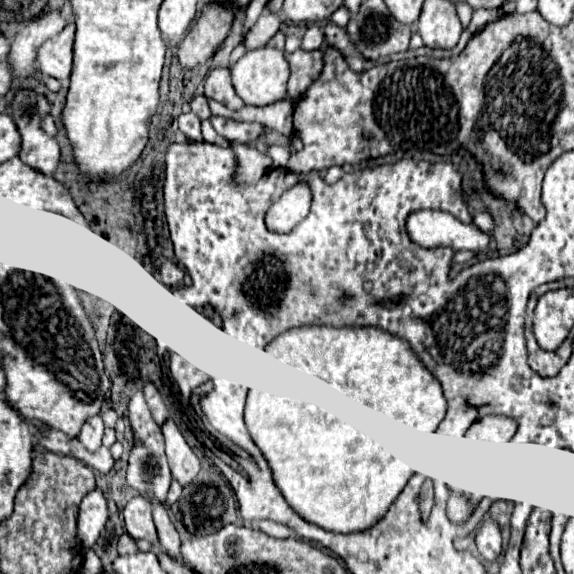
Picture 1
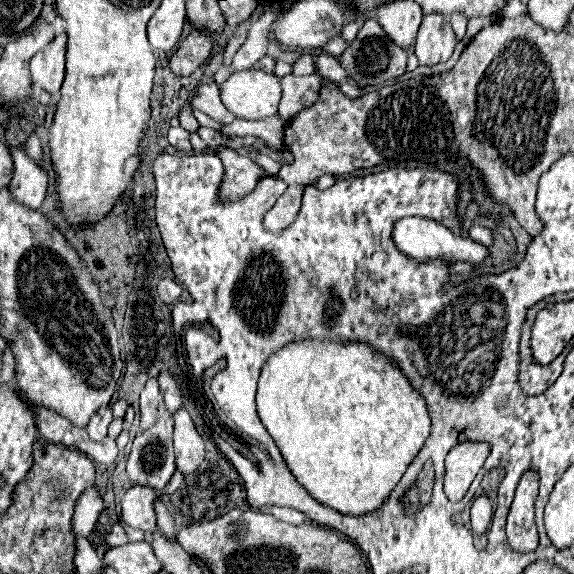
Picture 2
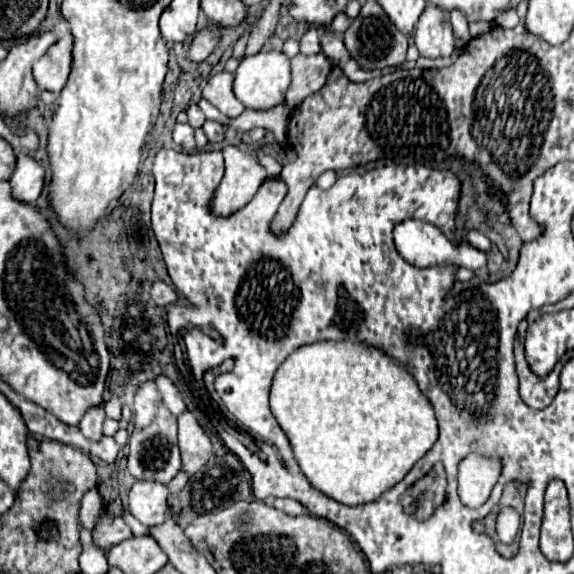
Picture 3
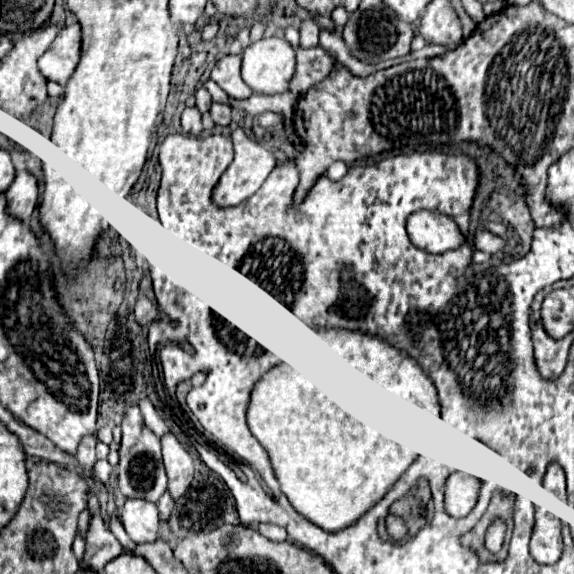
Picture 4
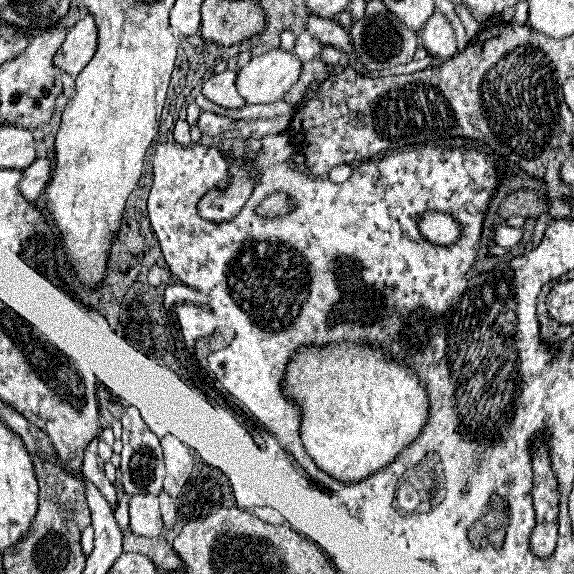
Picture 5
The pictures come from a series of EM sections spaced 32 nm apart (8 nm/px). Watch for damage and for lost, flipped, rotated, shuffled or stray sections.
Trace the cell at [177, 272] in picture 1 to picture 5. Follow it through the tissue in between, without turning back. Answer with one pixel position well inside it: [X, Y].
[158, 276]

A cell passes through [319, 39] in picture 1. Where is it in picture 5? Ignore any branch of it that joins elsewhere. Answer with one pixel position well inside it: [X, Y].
[308, 49]

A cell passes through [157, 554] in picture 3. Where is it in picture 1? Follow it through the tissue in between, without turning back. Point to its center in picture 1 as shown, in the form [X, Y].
[145, 572]

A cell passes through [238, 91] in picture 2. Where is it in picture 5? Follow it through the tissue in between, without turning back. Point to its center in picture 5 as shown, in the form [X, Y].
[268, 77]

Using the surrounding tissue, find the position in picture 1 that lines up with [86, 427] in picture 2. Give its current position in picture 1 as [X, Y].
[81, 438]

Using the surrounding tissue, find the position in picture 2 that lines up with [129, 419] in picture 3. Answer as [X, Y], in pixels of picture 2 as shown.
[132, 422]

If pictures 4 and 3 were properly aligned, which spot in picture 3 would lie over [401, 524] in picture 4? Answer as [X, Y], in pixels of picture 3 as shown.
[419, 503]

